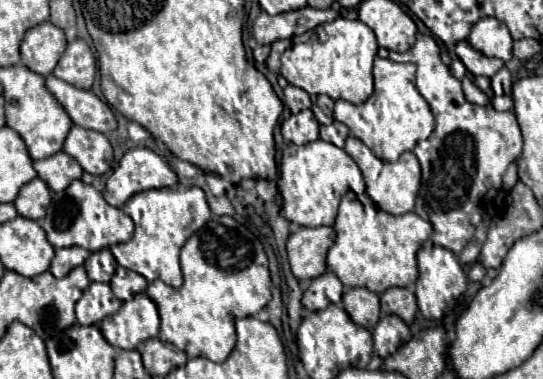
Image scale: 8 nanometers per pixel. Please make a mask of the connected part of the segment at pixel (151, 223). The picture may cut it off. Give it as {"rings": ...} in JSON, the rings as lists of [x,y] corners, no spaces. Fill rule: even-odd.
{"rings":[[[170,187],[140,191],[124,203],[122,211],[134,221],[134,235],[128,243],[116,245],[122,251],[120,257],[116,257],[116,261],[122,267],[146,277],[148,283],[160,279],[170,287],[180,287],[182,285],[182,273],[178,263],[180,247],[194,231],[198,231],[212,217],[204,191],[200,187],[190,187],[184,191],[176,191]]]}

